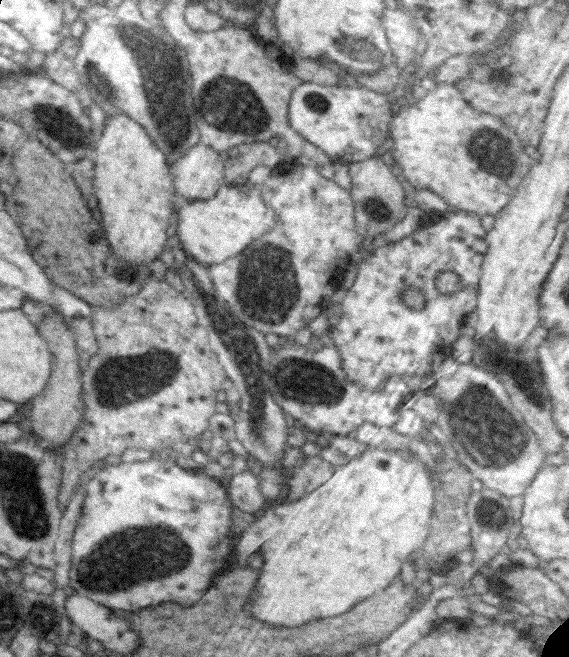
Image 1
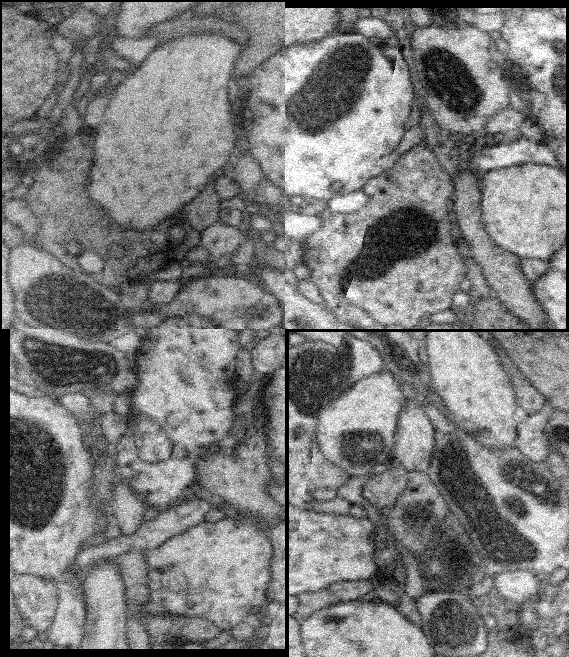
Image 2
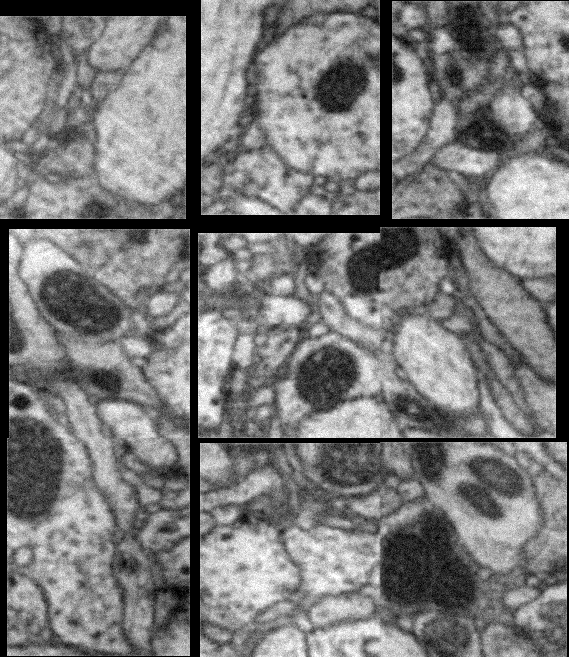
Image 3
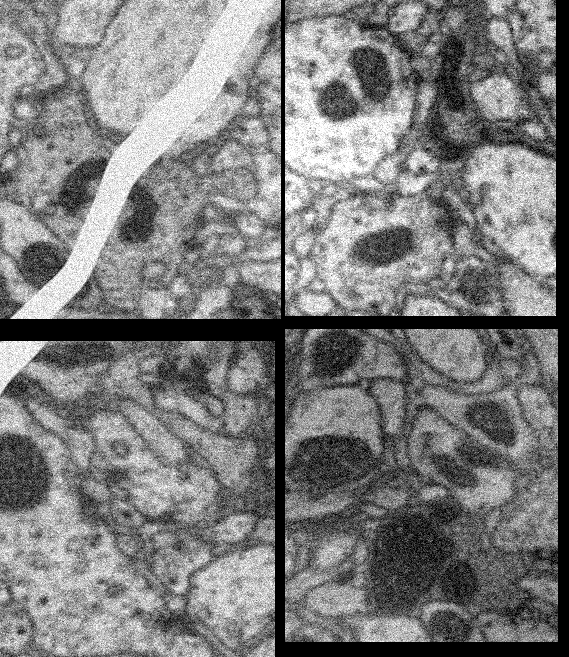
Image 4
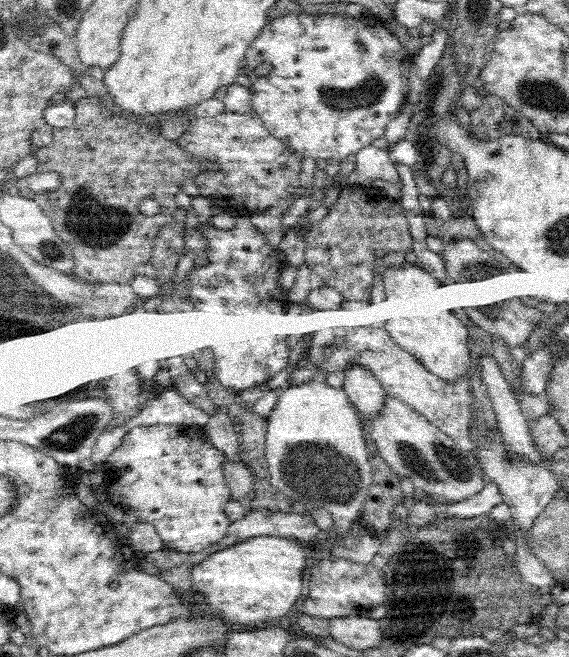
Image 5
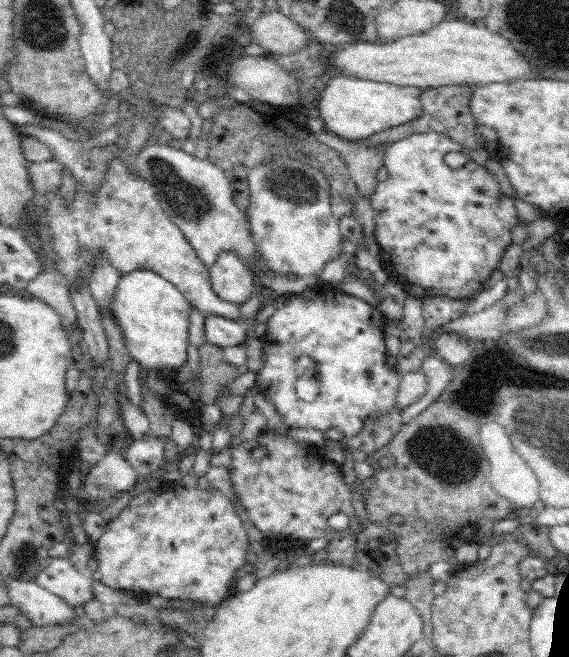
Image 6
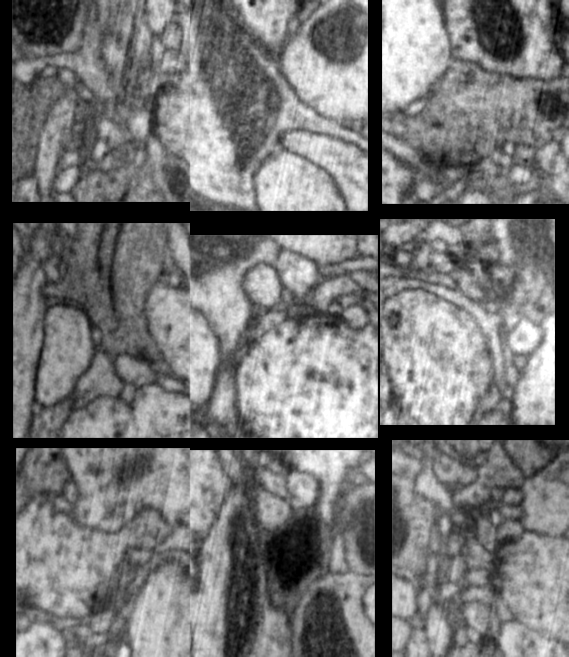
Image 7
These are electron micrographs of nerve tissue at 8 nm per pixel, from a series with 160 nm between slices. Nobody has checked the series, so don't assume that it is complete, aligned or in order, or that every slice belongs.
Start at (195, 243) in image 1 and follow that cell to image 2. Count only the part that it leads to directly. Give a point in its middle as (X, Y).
(359, 430)

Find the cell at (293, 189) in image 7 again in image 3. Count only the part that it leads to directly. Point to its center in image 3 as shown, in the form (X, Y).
(436, 360)

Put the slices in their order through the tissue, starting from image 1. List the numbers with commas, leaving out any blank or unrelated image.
1, 2, 3, 4, 5, 6, 7

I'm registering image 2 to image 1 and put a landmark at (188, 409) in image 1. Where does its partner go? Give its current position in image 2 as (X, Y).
(334, 247)

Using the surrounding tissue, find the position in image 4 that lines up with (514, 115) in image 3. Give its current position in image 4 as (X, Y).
(498, 109)

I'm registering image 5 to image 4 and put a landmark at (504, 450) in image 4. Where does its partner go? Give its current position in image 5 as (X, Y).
(506, 474)

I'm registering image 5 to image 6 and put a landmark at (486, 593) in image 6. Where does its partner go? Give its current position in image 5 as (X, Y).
(18, 108)

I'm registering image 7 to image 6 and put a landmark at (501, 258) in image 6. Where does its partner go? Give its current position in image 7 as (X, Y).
(184, 535)

